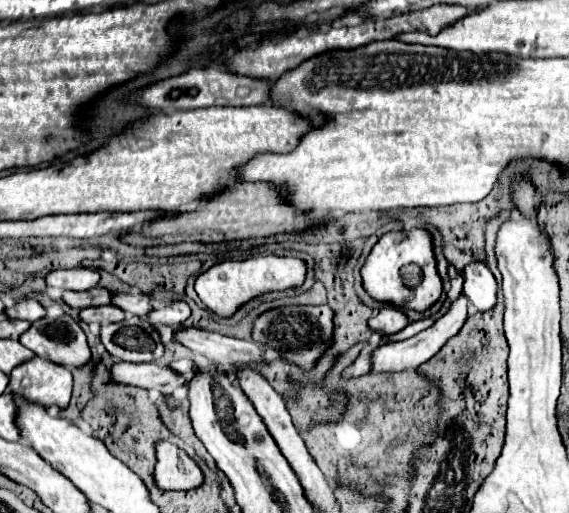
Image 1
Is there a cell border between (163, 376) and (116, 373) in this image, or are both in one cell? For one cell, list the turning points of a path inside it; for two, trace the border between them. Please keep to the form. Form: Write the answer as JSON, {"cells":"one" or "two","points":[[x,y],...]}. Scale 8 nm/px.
{"cells":"one","points":[[162,377]]}

